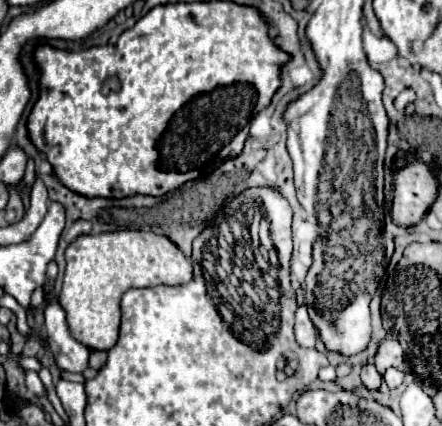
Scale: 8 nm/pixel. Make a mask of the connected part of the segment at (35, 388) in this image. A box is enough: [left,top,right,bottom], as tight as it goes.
[26,371,46,395]

